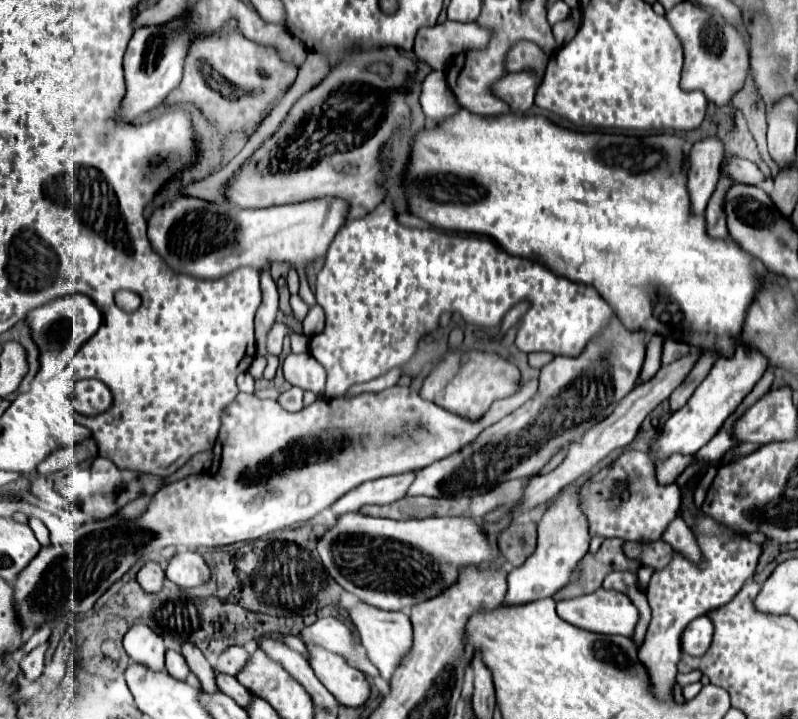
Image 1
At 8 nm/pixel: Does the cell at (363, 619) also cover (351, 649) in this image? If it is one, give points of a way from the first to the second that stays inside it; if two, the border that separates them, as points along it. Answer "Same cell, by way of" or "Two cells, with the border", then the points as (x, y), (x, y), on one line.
Two cells, with the border (351, 624), (354, 626), (367, 656), (376, 666), (376, 669), (378, 669), (379, 676)

